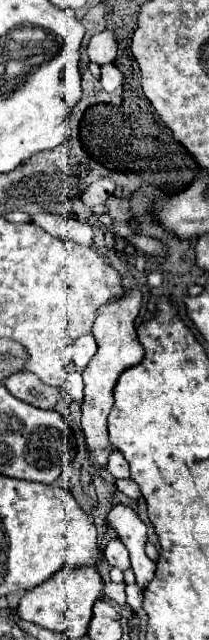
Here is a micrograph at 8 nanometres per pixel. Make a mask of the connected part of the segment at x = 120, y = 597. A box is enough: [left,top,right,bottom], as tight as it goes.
[103,582,127,608]

